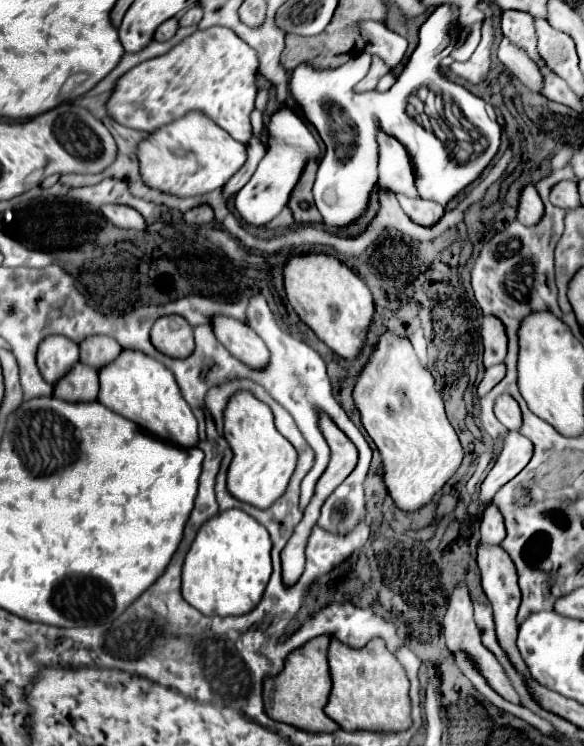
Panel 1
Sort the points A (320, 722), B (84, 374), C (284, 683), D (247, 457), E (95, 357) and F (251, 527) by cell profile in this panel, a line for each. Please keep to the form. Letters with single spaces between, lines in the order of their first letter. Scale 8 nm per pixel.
A C
B
D
E
F

